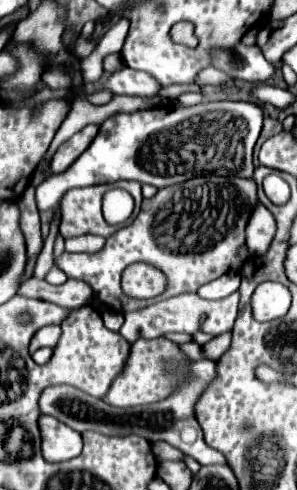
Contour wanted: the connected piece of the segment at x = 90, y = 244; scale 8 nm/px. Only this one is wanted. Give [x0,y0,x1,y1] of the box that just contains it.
[66,235,106,253]

